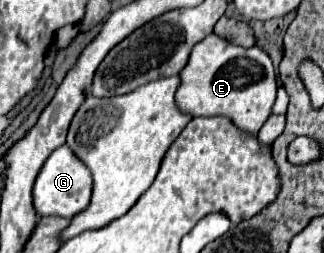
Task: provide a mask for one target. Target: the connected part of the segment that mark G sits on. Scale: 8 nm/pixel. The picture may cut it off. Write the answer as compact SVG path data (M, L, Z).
M63 144L57 148L41 168L35 188L33 188L33 204L37 210L37 216L63 216L63 218L73 218L77 212L83 212L89 206L91 200L91 190L93 190L93 176L89 168L73 154L73 150Z

